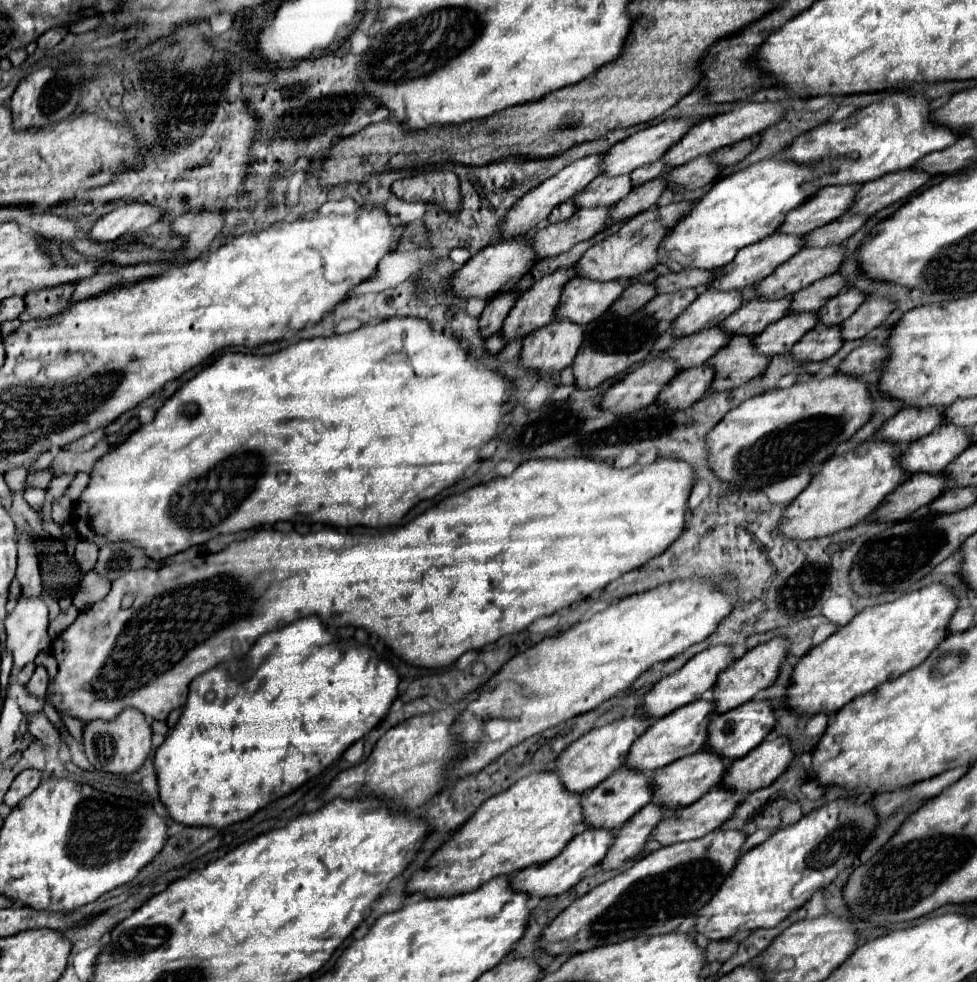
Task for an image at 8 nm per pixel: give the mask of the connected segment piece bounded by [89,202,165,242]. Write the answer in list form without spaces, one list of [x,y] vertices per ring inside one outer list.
[[[129,202],[107,216],[103,216],[91,230],[89,236],[99,242],[113,242],[123,234],[137,234],[151,224],[159,222],[163,218],[163,210],[157,208],[155,204],[145,204],[145,202]]]

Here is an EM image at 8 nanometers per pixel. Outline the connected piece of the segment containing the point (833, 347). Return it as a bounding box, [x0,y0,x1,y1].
[791,324,845,362]

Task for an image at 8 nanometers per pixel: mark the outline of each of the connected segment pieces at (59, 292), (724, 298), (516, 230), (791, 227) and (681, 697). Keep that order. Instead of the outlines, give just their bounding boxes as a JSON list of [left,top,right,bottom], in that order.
[[19,286,73,322],[673,288,741,336],[501,152,605,238],[777,184,861,234],[641,644,735,718]]

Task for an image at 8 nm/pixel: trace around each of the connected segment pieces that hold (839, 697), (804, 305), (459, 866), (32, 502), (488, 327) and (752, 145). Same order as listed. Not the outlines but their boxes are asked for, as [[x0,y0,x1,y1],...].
[[789,582,957,714],[791,274,847,312],[407,770,585,898],[25,488,47,512],[479,290,519,338],[715,138,759,166]]

